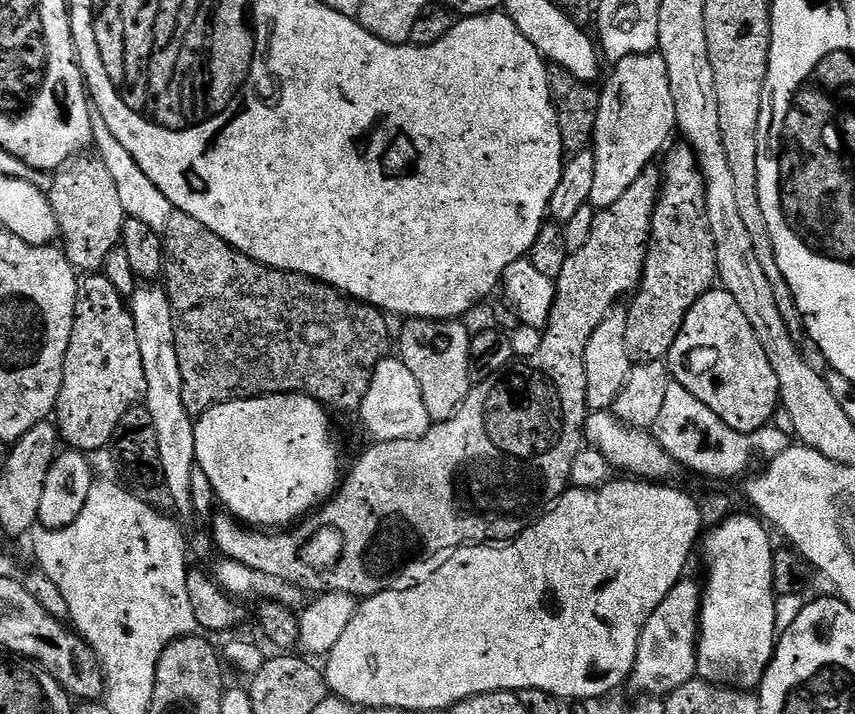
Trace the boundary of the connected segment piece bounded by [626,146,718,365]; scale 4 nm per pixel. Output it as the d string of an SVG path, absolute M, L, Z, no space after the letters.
M681 146L663 157L662 187L660 201L652 215L652 239L648 242L648 257L644 263L644 274L640 286L631 297L632 305L626 308L626 350L630 354L633 365L664 360L674 346L674 338L682 330L682 322L686 322L686 314L702 298L702 294L712 291L717 283L716 251L714 250L714 234L710 230L710 218L707 214L706 186L704 175L700 172L700 164L691 148Z

